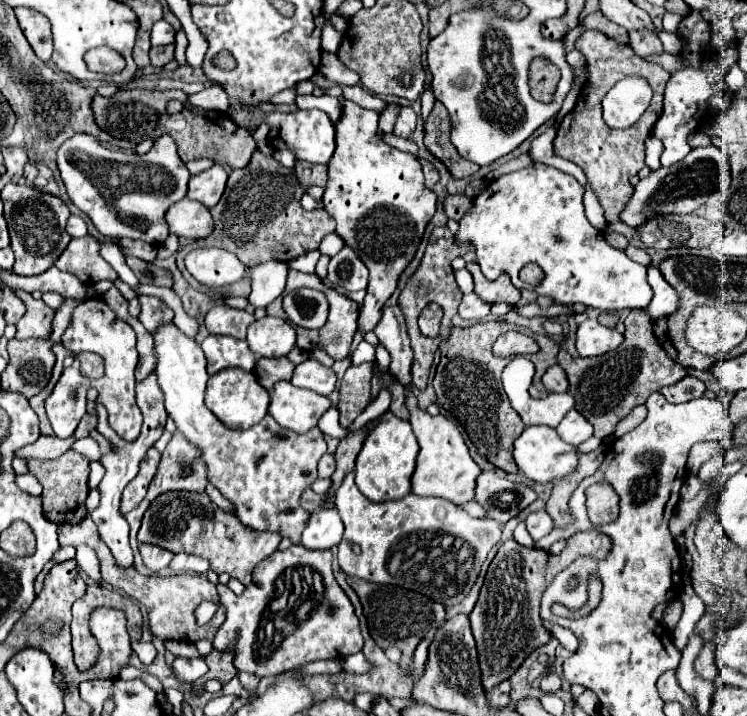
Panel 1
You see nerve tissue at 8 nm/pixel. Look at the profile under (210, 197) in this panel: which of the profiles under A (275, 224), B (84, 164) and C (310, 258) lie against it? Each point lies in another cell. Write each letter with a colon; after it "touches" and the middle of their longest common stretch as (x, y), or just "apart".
A: touches (223, 191)
B: touches (187, 185)
C: apart

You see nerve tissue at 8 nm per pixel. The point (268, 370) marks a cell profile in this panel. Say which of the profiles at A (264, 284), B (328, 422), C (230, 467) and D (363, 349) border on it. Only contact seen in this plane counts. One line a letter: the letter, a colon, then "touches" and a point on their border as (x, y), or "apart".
A: apart
B: apart
C: apart
D: apart

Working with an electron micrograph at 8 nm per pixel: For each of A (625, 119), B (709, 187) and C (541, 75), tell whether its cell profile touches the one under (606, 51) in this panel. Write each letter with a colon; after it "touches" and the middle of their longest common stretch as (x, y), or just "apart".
A: touches (641, 115)
B: touches (625, 204)
C: apart

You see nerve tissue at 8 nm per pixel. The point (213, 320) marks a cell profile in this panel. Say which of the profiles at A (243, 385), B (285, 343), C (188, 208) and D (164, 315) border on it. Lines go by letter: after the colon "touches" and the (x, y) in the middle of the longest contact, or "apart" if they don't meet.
A: apart
B: touches (247, 329)
C: apart
D: apart

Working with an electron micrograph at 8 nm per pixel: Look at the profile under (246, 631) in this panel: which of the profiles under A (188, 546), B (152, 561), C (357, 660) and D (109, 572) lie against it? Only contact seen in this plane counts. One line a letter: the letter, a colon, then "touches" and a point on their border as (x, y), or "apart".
A: touches (257, 564)
B: apart
C: touches (351, 654)
D: touches (224, 614)

